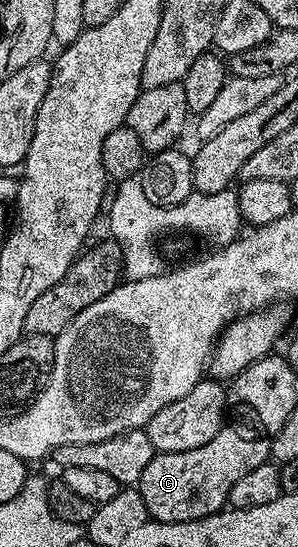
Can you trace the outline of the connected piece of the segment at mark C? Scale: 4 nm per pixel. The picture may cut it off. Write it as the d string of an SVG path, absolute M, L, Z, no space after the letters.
M229 429L220 430L206 445L185 451L158 453L146 465L138 484L149 516L158 523L189 523L214 515L228 503L234 481L246 477L250 469L269 462L272 444L267 438L251 439Z

